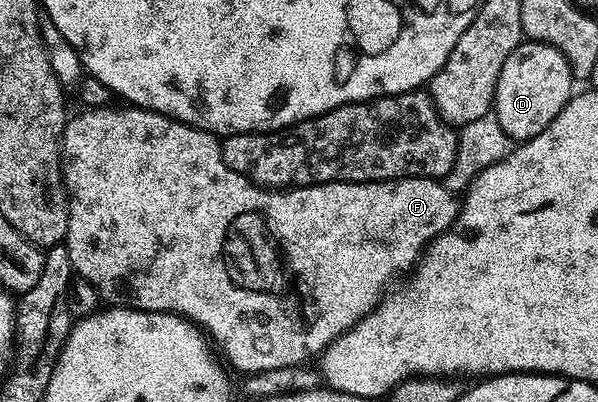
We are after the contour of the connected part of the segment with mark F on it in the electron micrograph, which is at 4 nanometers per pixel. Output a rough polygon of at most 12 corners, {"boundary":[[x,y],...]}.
{"boundary":[[132,105],[61,135],[104,302],[241,371],[320,356],[457,219],[435,179],[259,187]]}

